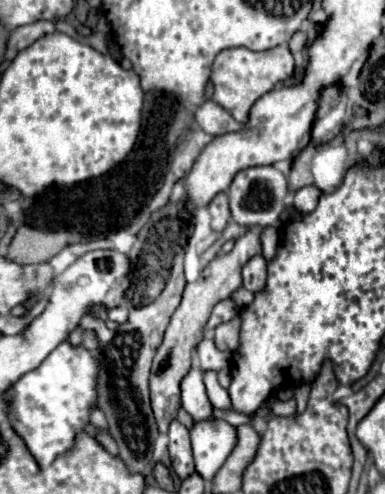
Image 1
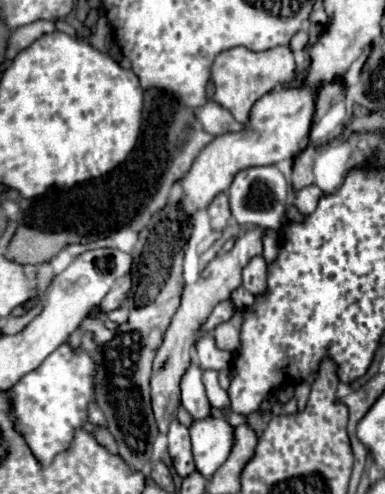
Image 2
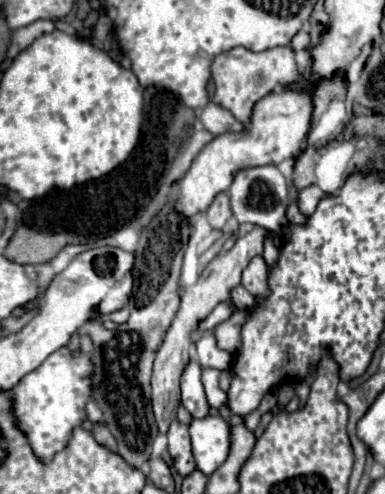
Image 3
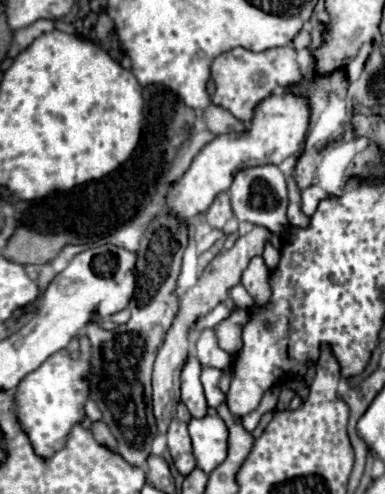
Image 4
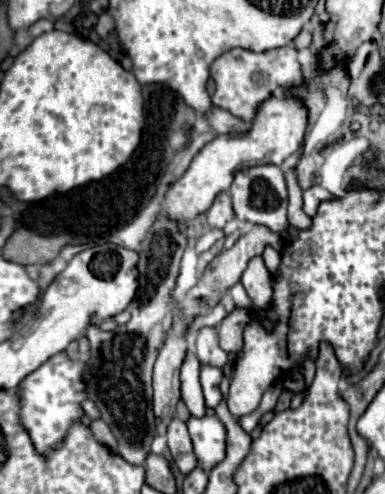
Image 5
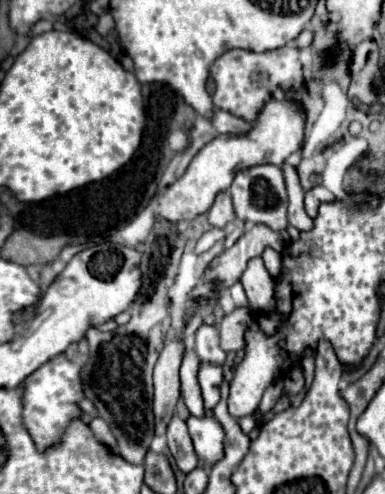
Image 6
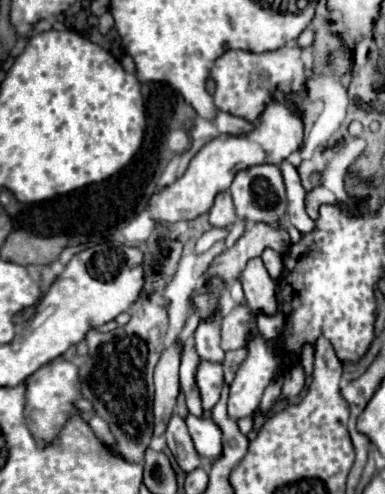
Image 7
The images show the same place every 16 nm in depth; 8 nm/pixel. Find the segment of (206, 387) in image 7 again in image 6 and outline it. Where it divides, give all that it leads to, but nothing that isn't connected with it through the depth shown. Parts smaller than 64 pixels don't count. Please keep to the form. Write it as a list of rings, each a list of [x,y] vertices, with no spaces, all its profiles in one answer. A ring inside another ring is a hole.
[[[208,362],[200,364],[200,368],[198,368],[198,384],[200,384],[200,390],[202,390],[202,400],[204,400],[206,410],[212,410],[220,401],[220,387],[223,378],[221,366],[212,365]]]

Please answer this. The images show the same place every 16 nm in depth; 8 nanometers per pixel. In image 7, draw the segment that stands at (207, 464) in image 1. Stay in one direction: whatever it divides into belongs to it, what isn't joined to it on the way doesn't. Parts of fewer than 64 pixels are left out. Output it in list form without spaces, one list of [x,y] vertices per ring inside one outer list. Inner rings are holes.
[[[192,414],[186,416],[186,424],[188,424],[190,436],[194,440],[194,446],[196,446],[198,454],[206,456],[210,460],[216,460],[222,452],[222,444],[220,444],[222,434],[220,434],[218,426],[210,418],[202,420],[202,418],[196,418]]]

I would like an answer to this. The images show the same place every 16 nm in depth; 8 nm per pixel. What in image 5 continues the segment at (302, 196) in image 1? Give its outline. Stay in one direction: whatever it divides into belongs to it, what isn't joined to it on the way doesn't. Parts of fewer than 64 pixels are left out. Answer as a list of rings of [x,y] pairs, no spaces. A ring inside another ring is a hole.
[[[312,186],[308,190],[304,190],[304,212],[312,218],[316,216],[316,208],[320,206],[320,202],[324,200],[334,200],[334,196],[322,188],[322,186]]]

